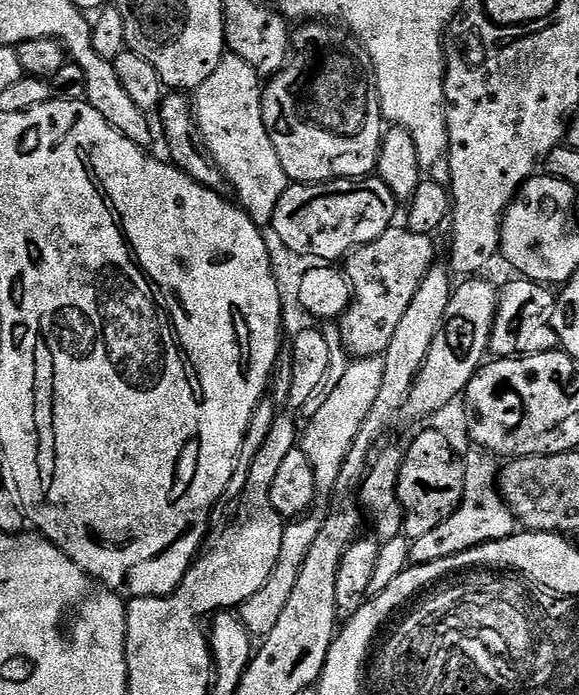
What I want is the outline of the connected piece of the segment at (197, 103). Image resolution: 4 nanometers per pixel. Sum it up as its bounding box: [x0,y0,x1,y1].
[194,54,290,226]

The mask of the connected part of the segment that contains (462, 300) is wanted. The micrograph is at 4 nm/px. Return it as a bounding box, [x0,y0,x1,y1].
[402,278,497,416]

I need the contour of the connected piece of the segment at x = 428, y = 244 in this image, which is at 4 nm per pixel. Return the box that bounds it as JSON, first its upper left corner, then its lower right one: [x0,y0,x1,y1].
[339,226,437,360]

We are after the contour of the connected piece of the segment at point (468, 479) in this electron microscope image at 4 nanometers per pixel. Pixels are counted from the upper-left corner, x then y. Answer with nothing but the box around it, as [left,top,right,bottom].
[410,450,518,564]

